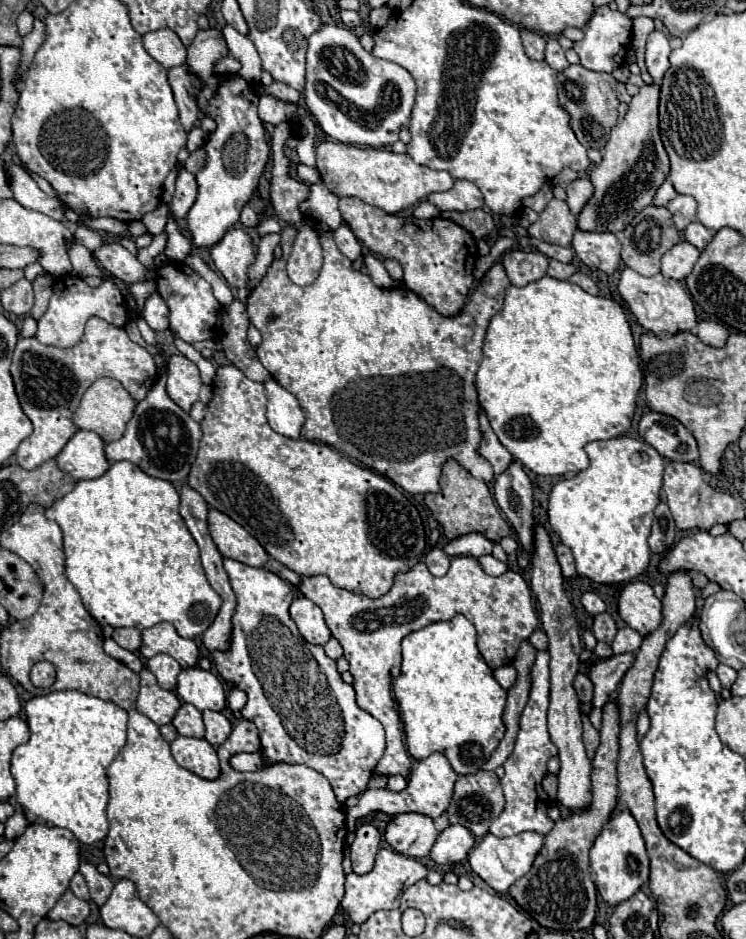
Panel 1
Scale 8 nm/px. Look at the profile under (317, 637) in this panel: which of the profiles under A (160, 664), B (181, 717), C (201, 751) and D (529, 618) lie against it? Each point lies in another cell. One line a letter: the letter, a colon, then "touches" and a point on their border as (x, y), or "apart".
A: apart
B: apart
C: apart
D: touches (322, 613)

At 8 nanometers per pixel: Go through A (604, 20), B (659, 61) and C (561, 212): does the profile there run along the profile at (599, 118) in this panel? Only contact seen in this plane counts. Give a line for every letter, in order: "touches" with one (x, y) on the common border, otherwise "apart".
A: touches (594, 70)
B: apart
C: apart

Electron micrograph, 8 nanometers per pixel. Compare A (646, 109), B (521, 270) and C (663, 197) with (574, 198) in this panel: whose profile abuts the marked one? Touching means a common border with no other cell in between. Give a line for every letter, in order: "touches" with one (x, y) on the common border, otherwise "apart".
A: touches (590, 197)
B: apart
C: apart

